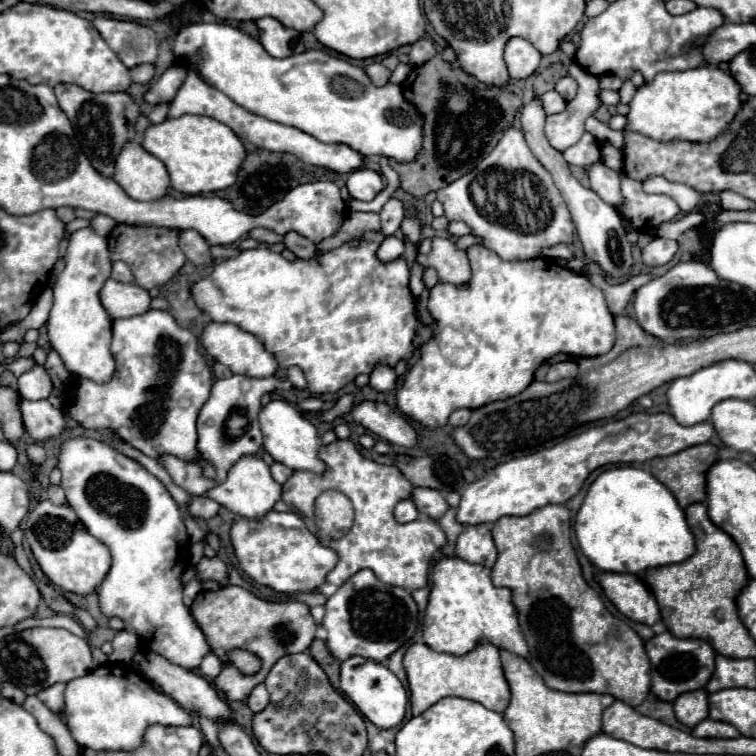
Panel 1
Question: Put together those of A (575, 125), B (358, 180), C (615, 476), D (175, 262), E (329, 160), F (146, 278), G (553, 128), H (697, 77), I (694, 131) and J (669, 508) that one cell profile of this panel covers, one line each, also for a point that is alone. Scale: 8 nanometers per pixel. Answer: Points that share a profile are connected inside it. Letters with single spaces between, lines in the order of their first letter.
A G
B
C J
D F
E
H I

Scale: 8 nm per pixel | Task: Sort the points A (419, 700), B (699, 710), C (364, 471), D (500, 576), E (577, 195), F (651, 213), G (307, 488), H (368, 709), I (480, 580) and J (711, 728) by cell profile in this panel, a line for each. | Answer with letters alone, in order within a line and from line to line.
A
B
C G
D
E
F
H
I
J

